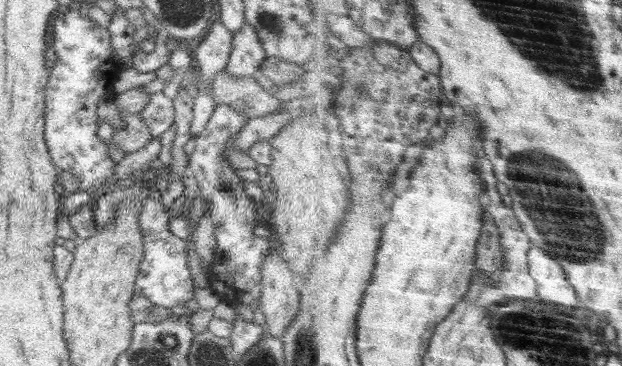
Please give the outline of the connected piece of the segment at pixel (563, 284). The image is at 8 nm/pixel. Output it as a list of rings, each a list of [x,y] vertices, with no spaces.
[[[533,245],[529,251],[531,274],[540,286],[541,298],[565,304],[569,308],[581,308],[579,296],[574,284],[571,284],[569,275],[564,266],[555,258],[551,258],[539,245]]]

